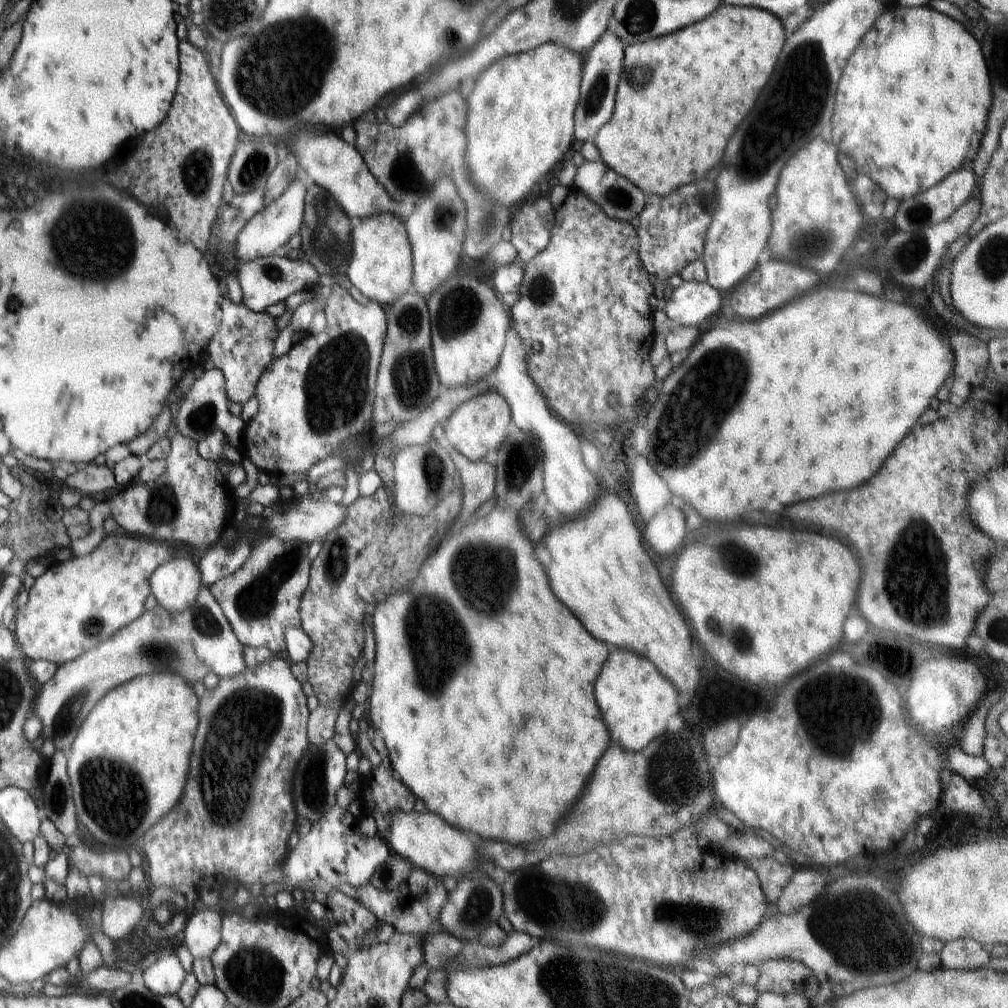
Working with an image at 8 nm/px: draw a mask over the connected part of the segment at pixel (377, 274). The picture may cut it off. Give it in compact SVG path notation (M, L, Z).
M382 213L353 222L352 258L347 270L350 282L370 301L391 305L412 289L413 258L403 220Z

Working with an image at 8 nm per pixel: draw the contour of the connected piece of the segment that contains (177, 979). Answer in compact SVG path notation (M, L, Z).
M170 951L147 967L142 972L145 985L160 996L176 995L187 975L180 959Z

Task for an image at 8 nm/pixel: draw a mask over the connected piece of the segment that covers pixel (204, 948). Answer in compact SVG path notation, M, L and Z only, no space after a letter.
M212 909L196 911L188 918L183 932L193 958L210 959L221 941L220 915Z

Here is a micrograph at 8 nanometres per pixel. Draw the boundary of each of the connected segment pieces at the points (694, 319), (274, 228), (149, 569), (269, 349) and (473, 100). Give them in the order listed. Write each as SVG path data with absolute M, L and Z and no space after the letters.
M684 281L670 292L665 305L666 316L673 324L696 327L720 310L719 290L707 282Z
M299 176L288 185L288 188L276 201L266 204L259 213L254 214L244 225L244 228L237 234L234 244L232 244L234 256L240 263L277 254L291 236L298 234L303 225L304 198L307 186L307 179L304 176Z
M104 536L98 547L86 556L73 556L63 562L52 561L42 576L31 580L29 600L15 614L13 634L22 652L31 661L42 659L61 665L77 659L83 652L96 648L116 631L140 619L146 596L150 594L150 574L172 558L164 542L140 540L138 537Z
M230 297L221 302L222 318L216 334L210 339L207 365L220 369L225 378L230 401L244 404L256 392L258 379L273 362L277 326L267 313L255 313L244 304L235 304Z
M546 43L532 50L521 52L513 55L506 55L493 63L490 63L476 78L474 90L467 98L467 121L465 124L465 135L467 136L466 145L466 162L471 174L471 180L479 191L486 192L488 198L492 198L498 204L510 206L510 204L518 204L524 201L524 198L530 194L532 188L563 159L569 158L571 154L572 140L575 138L574 132L574 115L575 110L580 100L582 69L585 55L578 54L576 51L571 51L569 48L557 45L554 43Z

